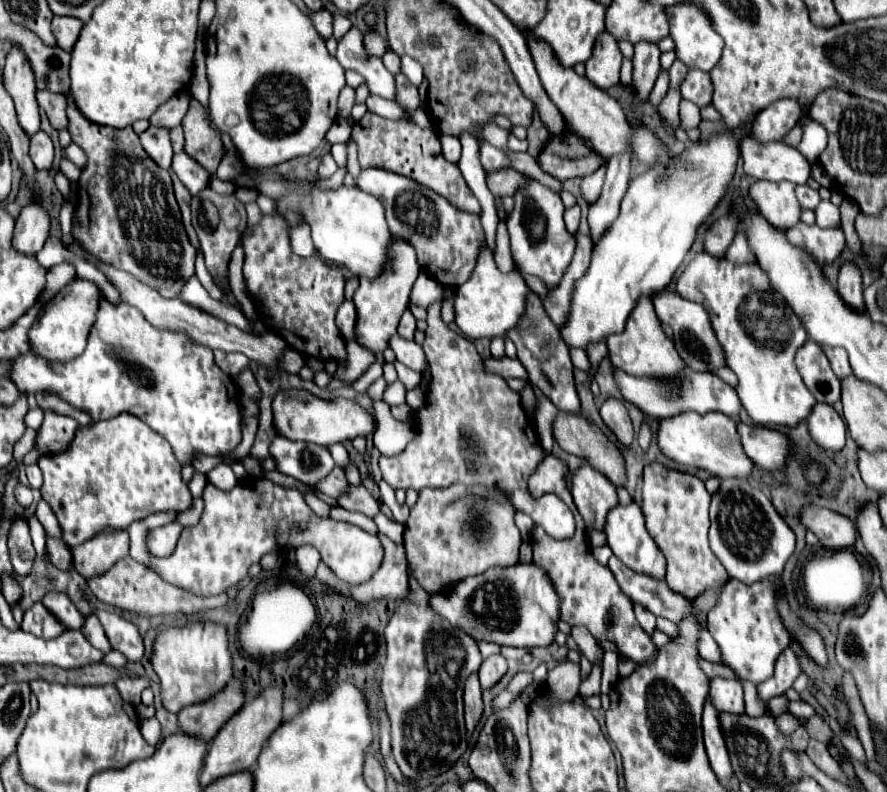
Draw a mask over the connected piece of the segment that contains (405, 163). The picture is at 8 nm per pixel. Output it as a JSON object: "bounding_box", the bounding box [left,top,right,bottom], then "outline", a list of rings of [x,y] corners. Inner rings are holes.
{"bounding_box":[350,112,480,214],"outline":[[[366,112],[362,120],[358,120],[352,128],[350,140],[358,146],[358,162],[360,168],[382,168],[406,178],[412,178],[440,196],[448,198],[456,208],[468,210],[474,214],[480,214],[480,204],[472,190],[468,190],[468,184],[464,182],[464,176],[460,174],[458,166],[448,162],[442,156],[440,140],[434,130],[422,130],[416,126],[410,118],[400,118],[400,120],[388,120],[380,118],[374,112]]]}

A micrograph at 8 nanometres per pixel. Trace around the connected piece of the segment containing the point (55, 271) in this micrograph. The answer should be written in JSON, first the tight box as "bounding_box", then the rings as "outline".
{"bounding_box":[38,264,76,304],"outline":[[[58,264],[58,266],[50,268],[46,272],[46,288],[42,290],[38,302],[40,304],[46,304],[62,288],[62,284],[64,282],[70,282],[74,276],[76,276],[76,270],[74,270],[72,264]]]}

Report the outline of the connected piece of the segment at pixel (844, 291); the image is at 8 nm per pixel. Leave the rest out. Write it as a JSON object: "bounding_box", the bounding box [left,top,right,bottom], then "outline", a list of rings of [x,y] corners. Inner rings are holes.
{"bounding_box":[838,260,864,310],"outline":[[[848,260],[842,262],[840,266],[840,274],[838,274],[838,292],[840,296],[856,310],[864,308],[864,298],[862,298],[862,274],[860,268]]]}

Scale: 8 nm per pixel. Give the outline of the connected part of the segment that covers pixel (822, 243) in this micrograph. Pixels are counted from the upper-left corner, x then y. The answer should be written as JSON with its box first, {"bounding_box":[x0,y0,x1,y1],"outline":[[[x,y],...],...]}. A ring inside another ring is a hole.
{"bounding_box":[786,222,846,264],"outline":[[[804,222],[786,230],[786,234],[792,244],[808,248],[810,254],[820,260],[820,264],[834,262],[840,256],[840,252],[844,250],[844,242],[846,242],[842,230],[836,230],[836,228],[824,230],[816,224],[808,226]]]}

